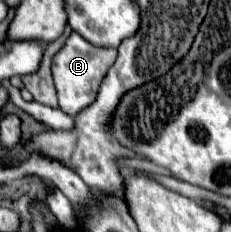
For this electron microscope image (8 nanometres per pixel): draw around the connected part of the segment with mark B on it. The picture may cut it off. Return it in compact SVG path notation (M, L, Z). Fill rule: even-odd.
M72 32L64 44L64 50L60 50L60 54L56 54L52 62L52 76L58 90L60 110L66 112L68 116L76 116L80 110L90 106L96 100L100 82L104 80L104 74L114 64L114 60L116 60L116 50L100 50L90 42L86 42L80 34Z

